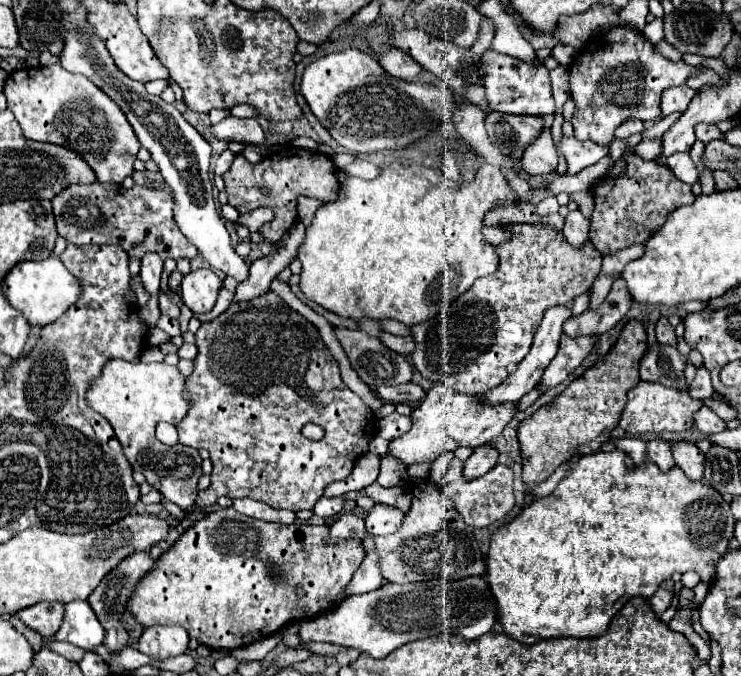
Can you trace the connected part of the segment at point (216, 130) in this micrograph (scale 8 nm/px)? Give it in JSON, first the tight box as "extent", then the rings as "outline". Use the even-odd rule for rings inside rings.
{"extent":[212,118,266,144],"outline":[[[224,118],[212,126],[212,134],[218,140],[240,142],[240,144],[264,144],[266,136],[256,118]]]}

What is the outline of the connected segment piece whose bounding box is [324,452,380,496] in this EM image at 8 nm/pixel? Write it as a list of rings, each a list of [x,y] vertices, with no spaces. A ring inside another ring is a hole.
[[[364,454],[358,458],[352,474],[342,480],[342,482],[334,482],[324,490],[324,496],[342,496],[350,490],[362,490],[368,484],[372,484],[378,478],[380,472],[380,456],[376,454]]]

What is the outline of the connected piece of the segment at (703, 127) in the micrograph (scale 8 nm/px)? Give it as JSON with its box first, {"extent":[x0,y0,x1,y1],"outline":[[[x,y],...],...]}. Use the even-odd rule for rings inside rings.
{"extent":[696,124,724,142],"outline":[[[698,124],[696,126],[696,138],[700,140],[700,142],[710,142],[710,140],[716,140],[716,138],[724,138],[724,134],[716,128],[716,124]]]}

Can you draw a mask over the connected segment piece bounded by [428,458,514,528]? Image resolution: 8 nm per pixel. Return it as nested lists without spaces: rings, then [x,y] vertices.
[[[454,458],[450,462],[450,468],[446,472],[446,478],[436,482],[434,478],[430,478],[428,486],[440,486],[444,490],[444,494],[454,502],[456,512],[460,512],[460,516],[466,520],[468,526],[472,528],[486,528],[496,520],[502,520],[512,508],[514,508],[514,488],[512,488],[512,470],[508,466],[496,464],[490,472],[486,472],[482,478],[476,480],[468,480],[462,474],[462,460]]]

